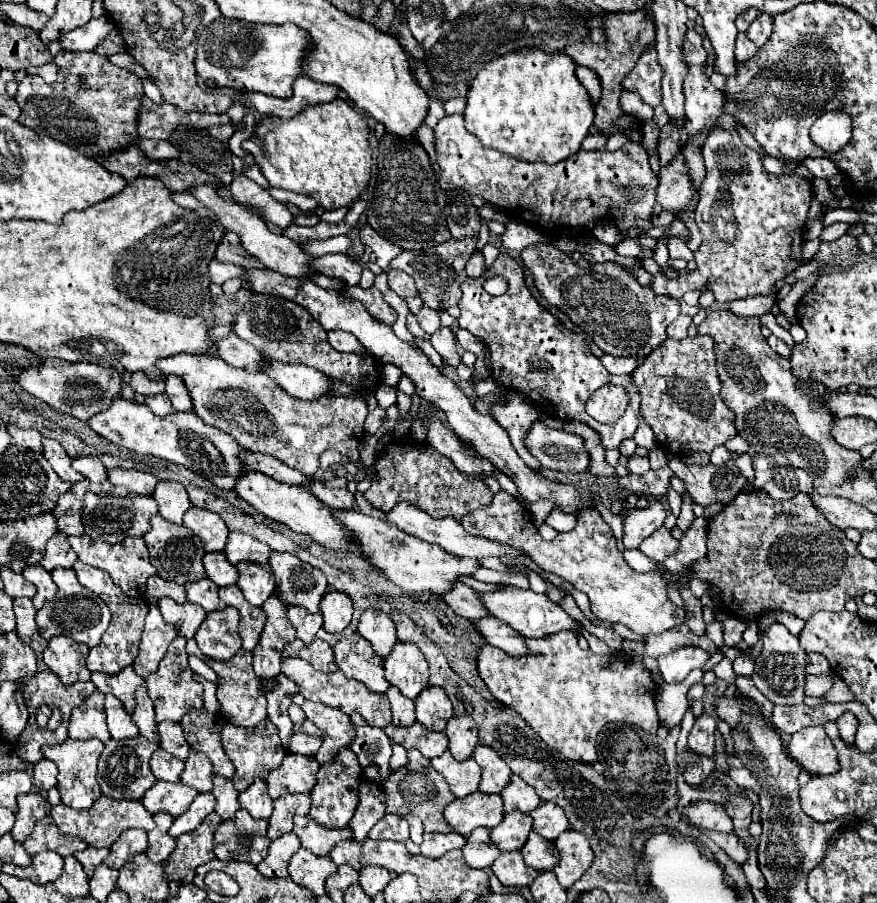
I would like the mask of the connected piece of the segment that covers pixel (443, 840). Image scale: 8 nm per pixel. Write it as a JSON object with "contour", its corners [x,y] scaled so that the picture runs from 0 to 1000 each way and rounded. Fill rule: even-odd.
{"contour":[[[483,922],[483,934],[479,936],[479,942],[483,949],[504,949],[506,945],[515,942],[515,940],[527,940],[529,936],[529,927],[525,922]]]}

